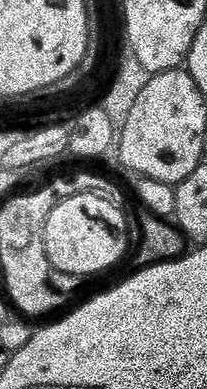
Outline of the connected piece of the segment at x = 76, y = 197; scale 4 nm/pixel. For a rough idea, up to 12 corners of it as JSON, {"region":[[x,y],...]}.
{"region":[[74,192],[42,230],[45,261],[86,280],[128,254],[126,214]]}

